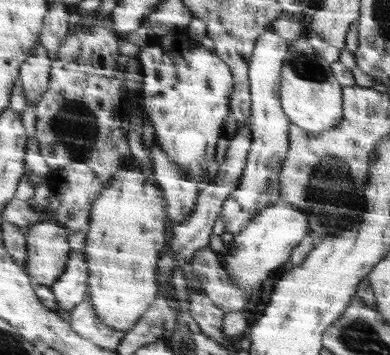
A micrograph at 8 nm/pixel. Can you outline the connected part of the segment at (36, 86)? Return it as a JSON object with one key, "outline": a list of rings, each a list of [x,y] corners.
{"outline":[[[41,43],[35,46],[33,56],[22,67],[21,80],[25,84],[27,98],[31,106],[38,107],[39,102],[49,90],[52,76],[52,59],[48,49]]]}

